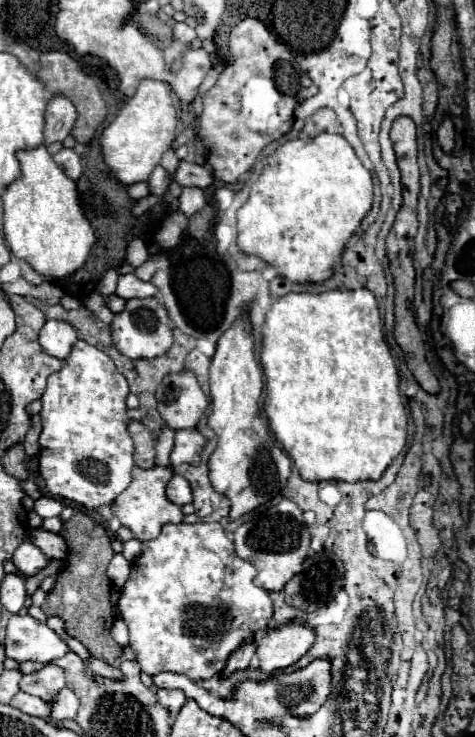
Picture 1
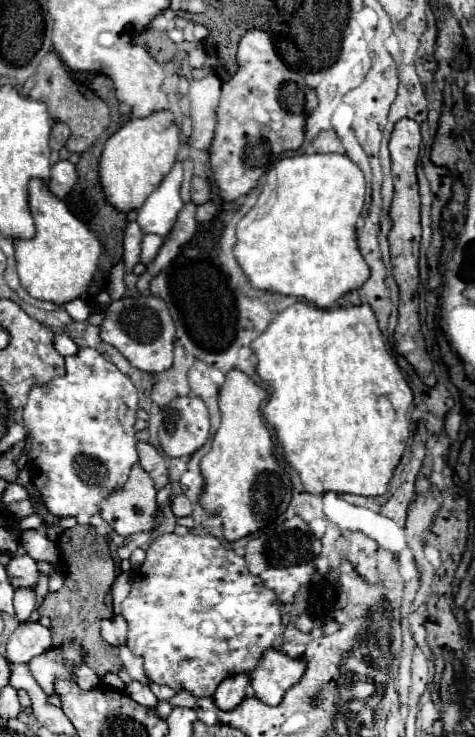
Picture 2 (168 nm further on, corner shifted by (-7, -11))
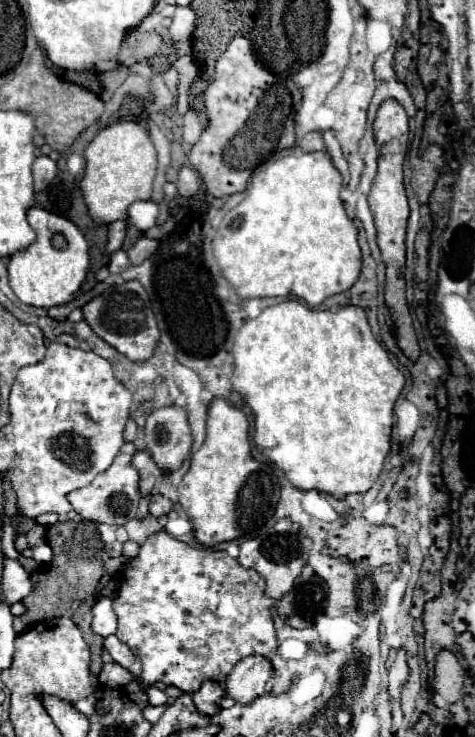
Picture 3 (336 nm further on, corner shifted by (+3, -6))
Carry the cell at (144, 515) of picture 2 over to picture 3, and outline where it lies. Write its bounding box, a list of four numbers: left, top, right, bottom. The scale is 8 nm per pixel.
[66,441,140,525]

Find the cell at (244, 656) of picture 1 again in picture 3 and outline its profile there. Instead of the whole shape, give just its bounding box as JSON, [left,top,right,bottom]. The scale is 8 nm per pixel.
[192,681,224,717]

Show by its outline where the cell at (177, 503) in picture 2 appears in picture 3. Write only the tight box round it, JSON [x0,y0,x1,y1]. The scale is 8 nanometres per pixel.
[148,495,172,517]

